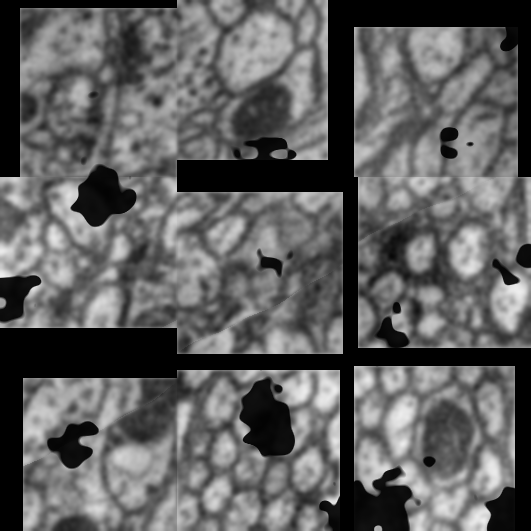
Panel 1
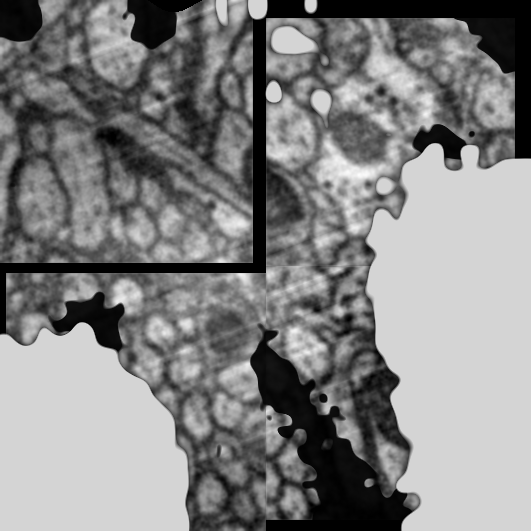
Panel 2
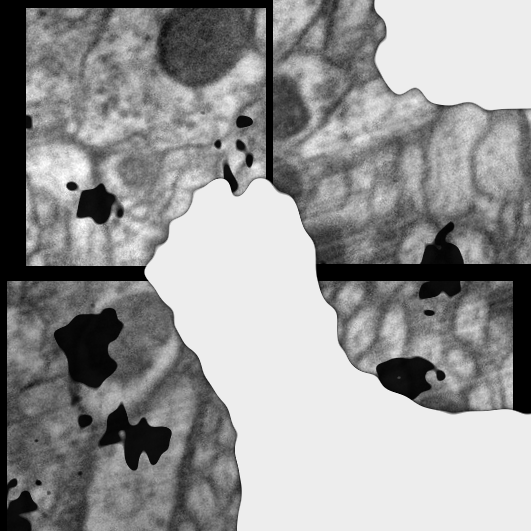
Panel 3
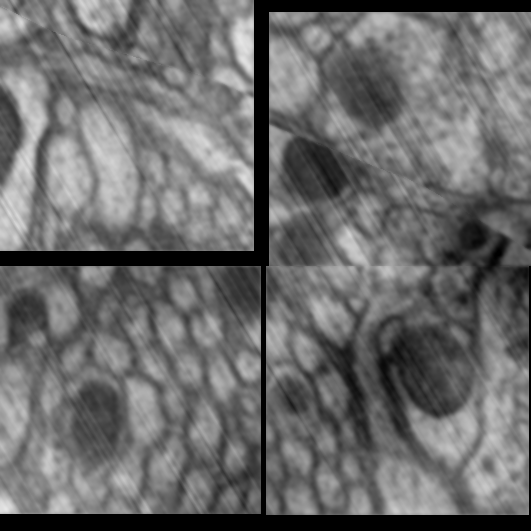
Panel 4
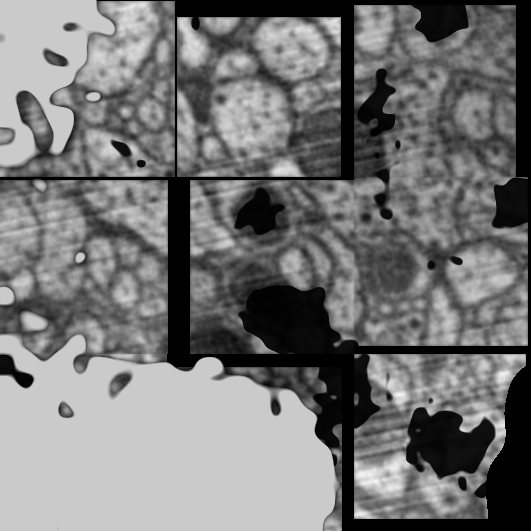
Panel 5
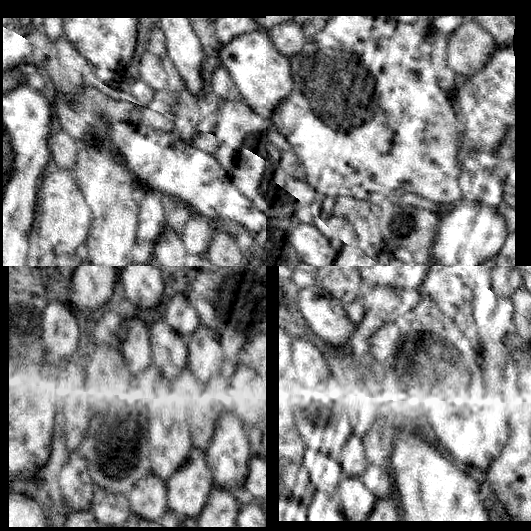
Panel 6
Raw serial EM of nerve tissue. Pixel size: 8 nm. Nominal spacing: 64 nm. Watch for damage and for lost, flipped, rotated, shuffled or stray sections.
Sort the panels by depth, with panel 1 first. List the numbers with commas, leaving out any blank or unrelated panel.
1, 2, 4, 6, 3, 5

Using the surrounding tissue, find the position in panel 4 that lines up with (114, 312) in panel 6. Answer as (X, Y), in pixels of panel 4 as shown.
(119, 299)

